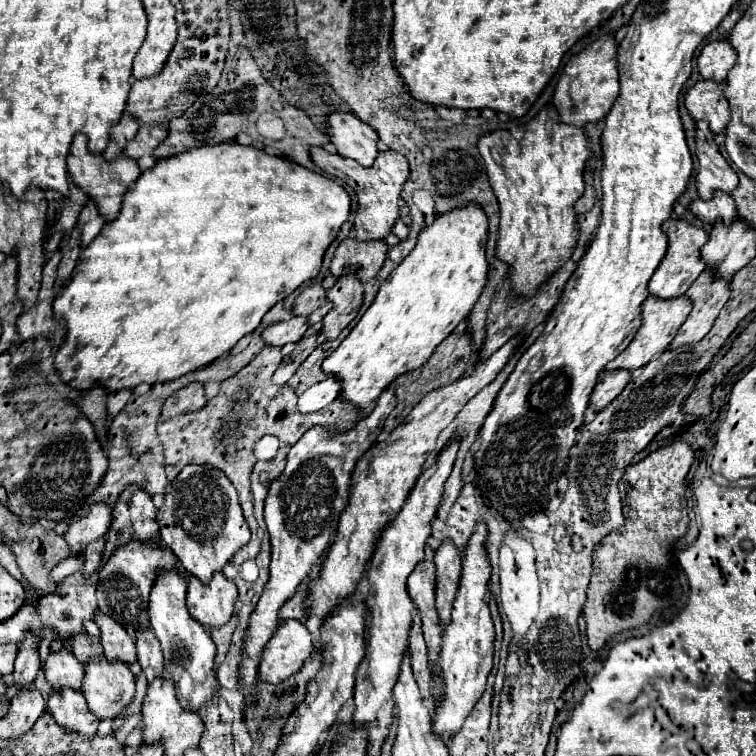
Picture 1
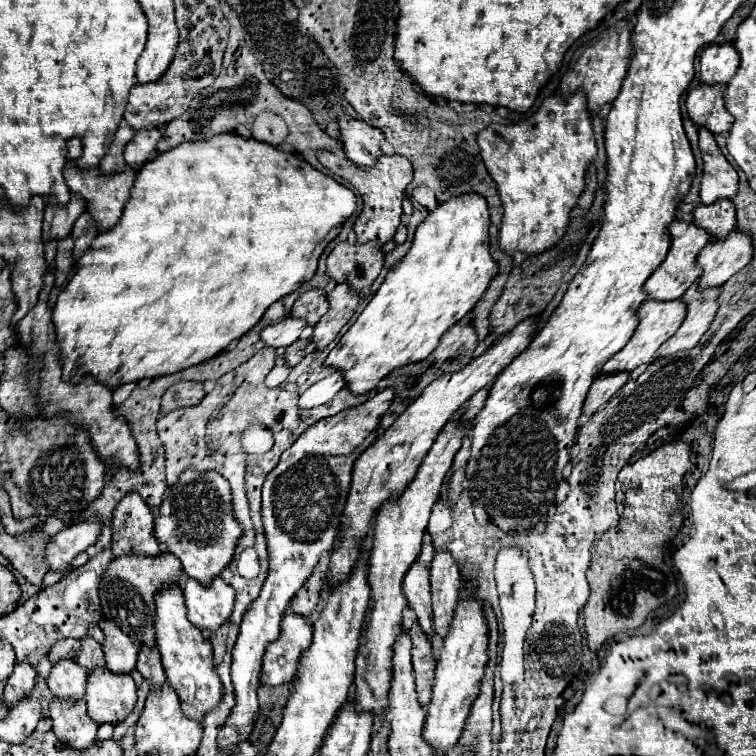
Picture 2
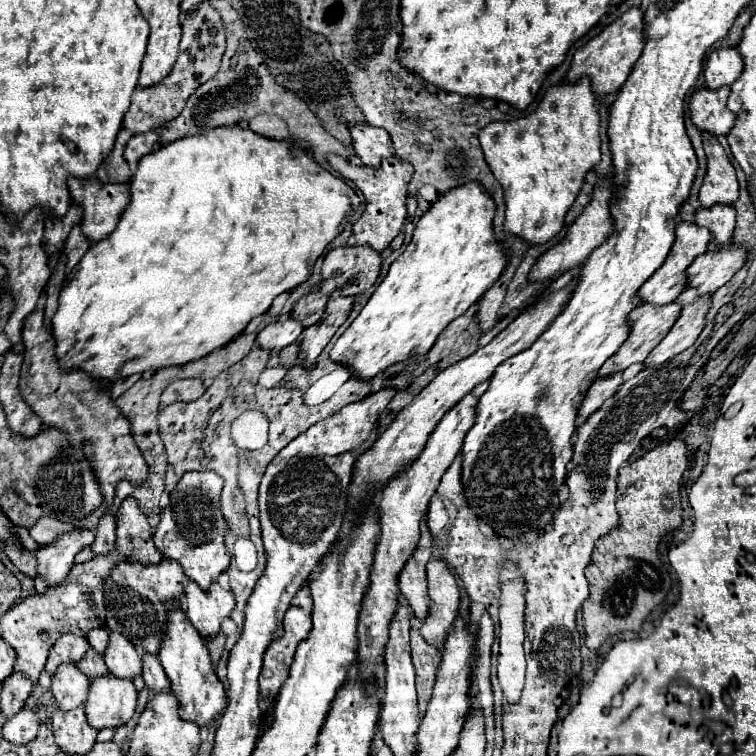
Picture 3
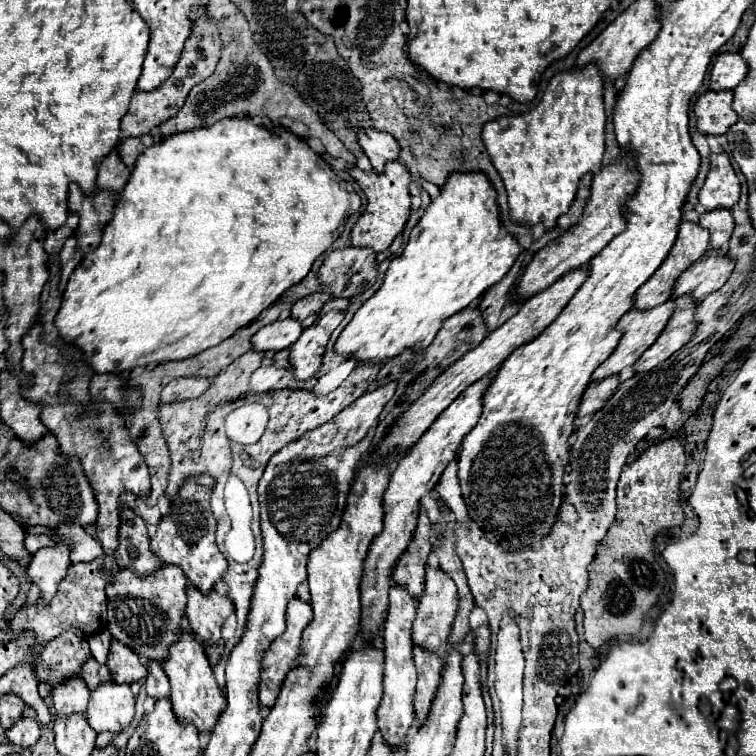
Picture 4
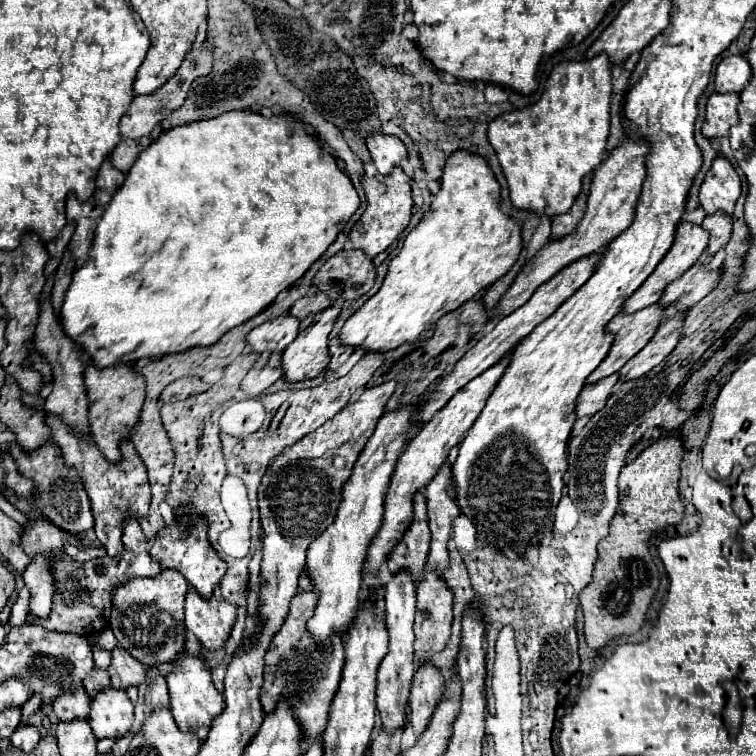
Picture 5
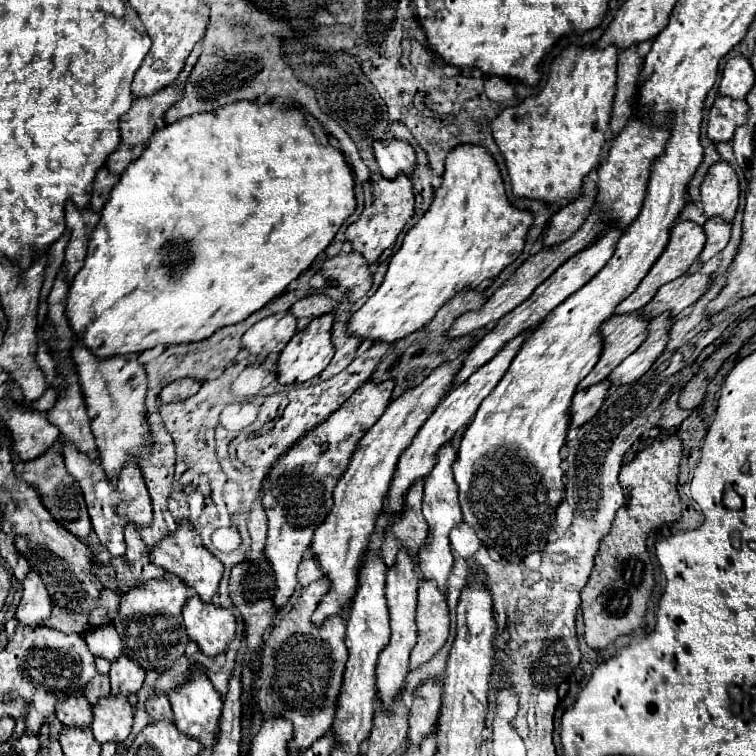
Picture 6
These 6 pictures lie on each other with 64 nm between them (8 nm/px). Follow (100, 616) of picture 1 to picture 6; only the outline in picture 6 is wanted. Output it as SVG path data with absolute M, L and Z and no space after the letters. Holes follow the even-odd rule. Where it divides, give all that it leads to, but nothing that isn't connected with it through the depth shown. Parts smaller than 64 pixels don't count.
M120 654L116 662L110 668L110 682L112 682L112 694L136 694L140 686L144 684L144 668L140 668L136 662L132 662L128 656Z

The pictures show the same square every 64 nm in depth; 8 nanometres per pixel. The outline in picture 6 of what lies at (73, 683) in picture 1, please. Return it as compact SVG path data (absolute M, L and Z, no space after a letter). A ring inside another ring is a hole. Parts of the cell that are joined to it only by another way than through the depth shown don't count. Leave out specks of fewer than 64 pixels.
M84 694L70 696L68 700L56 704L56 718L64 726L90 726L92 724L92 706Z

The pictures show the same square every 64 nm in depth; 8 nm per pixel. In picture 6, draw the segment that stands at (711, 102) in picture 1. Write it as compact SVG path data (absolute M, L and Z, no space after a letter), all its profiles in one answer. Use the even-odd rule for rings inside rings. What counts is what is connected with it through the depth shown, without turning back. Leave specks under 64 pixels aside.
M716 96L710 114L708 114L708 128L706 136L712 142L726 142L732 140L736 126L744 124L748 112L748 104L744 100Z

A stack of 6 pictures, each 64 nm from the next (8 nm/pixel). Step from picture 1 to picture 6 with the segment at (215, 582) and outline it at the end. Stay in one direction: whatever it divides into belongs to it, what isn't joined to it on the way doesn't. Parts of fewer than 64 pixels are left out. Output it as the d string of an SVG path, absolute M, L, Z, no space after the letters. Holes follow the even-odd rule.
M194 590L188 592L184 606L184 624L192 640L198 642L200 650L208 656L216 656L228 648L234 640L236 618L230 610L206 604L196 596Z

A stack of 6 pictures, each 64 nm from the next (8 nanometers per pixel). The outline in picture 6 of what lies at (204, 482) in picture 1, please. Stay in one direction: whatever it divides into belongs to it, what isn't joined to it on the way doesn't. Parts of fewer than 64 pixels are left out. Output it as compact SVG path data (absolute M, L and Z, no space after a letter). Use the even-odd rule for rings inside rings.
M182 520L178 524L178 528L174 532L170 532L170 536L166 536L162 542L158 542L150 550L150 560L156 566L164 568L166 572L176 574L180 580L184 580L190 588L194 588L198 592L198 596L204 602L212 602L212 596L218 590L218 582L222 578L222 572L224 572L222 562L210 554L210 550L202 544L200 534L196 532L196 528L188 520Z

